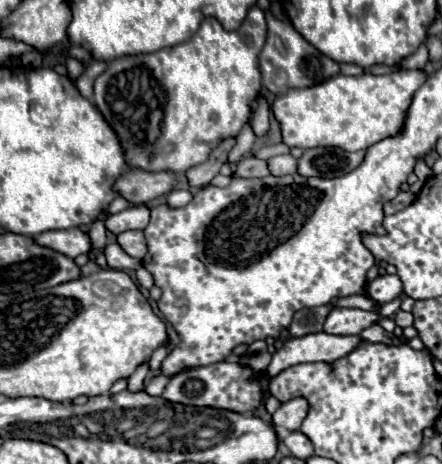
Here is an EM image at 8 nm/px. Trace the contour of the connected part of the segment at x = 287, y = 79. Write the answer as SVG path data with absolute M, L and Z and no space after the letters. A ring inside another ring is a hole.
M270 10L265 11L267 21L267 38L262 52L260 52L260 72L262 72L262 84L268 88L272 94L284 94L286 88L308 88L322 84L330 76L338 74L340 68L338 64L318 52L310 42L306 42L296 28L290 22L282 22L274 18ZM276 38L280 40L280 46L276 44ZM282 72L284 72L284 82L282 82Z

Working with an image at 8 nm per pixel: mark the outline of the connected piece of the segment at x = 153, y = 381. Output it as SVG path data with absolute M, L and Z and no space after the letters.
M162 374L150 378L148 384L146 384L146 392L148 392L150 396L160 396L162 390L164 390L164 386L168 384L168 380L170 380L170 378L166 378L166 376L162 376Z

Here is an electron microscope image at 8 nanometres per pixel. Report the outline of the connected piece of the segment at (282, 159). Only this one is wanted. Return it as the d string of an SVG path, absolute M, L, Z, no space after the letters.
M290 154L284 156L274 156L268 160L268 168L272 176L286 176L286 174L294 174L296 172L296 158L292 158Z

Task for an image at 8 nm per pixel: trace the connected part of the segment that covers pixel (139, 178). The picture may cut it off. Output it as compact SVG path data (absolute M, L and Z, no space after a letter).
M132 170L122 174L114 188L130 202L130 204L146 204L158 196L168 194L176 184L176 172L148 172L148 170Z

